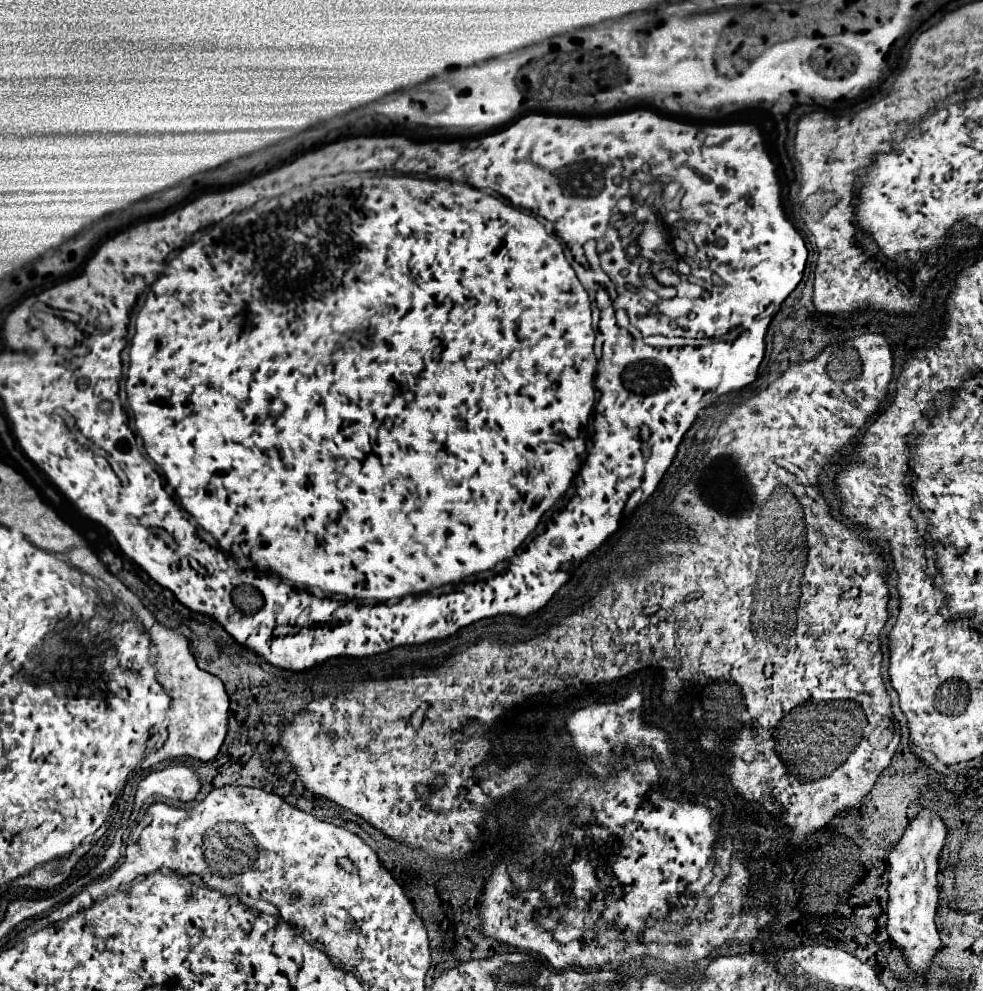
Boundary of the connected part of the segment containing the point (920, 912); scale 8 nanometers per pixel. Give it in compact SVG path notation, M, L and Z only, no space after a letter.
M922 808L915 819L909 821L905 835L889 853L889 907L887 907L887 933L903 949L909 967L923 975L939 949L939 933L935 927L935 911L939 899L939 855L947 839L947 825L939 815Z

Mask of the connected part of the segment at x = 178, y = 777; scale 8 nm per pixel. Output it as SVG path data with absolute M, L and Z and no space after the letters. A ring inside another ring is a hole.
M169 765L165 769L151 771L137 787L133 810L139 811L145 799L153 795L177 799L183 803L193 801L199 793L199 787L199 777L183 765Z

